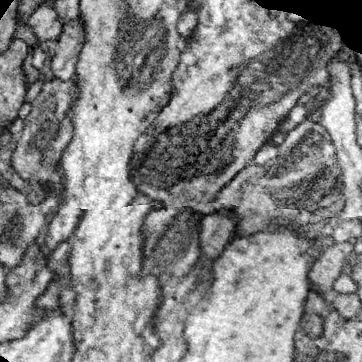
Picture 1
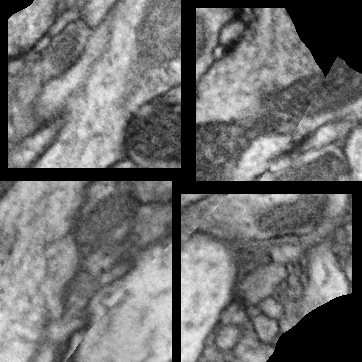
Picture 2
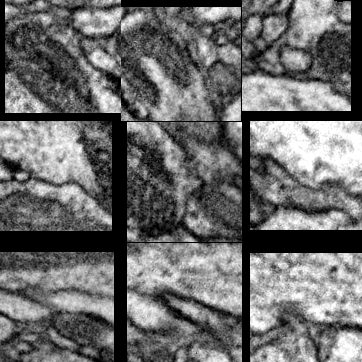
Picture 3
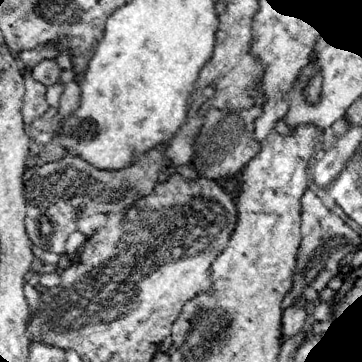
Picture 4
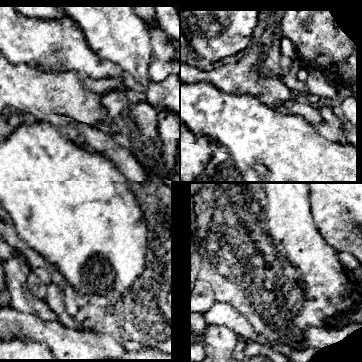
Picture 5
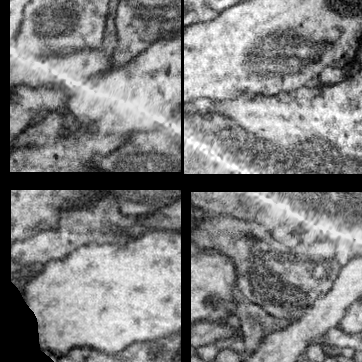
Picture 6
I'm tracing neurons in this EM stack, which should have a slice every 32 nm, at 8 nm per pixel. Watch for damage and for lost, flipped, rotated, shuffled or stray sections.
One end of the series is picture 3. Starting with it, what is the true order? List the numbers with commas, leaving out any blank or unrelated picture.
3, 2, 1, 6, 4, 5

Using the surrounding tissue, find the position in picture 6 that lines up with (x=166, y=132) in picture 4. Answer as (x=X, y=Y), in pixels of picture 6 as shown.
(x=168, y=235)

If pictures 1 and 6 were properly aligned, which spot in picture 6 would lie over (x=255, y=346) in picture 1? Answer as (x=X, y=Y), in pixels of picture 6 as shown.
(x=107, y=315)

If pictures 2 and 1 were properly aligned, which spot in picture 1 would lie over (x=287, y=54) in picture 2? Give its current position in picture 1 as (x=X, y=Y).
(x=247, y=27)

